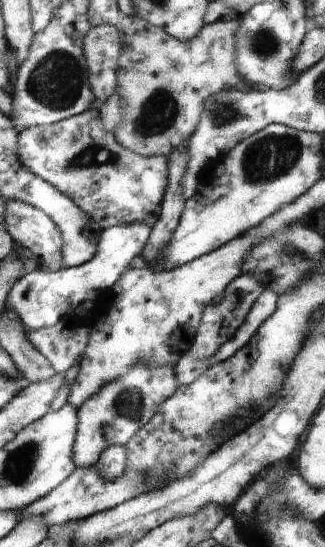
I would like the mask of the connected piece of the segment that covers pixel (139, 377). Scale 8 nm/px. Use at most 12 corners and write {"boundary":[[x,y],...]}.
{"boundary":[[137,364],[77,409],[76,468],[127,445],[181,385]]}

